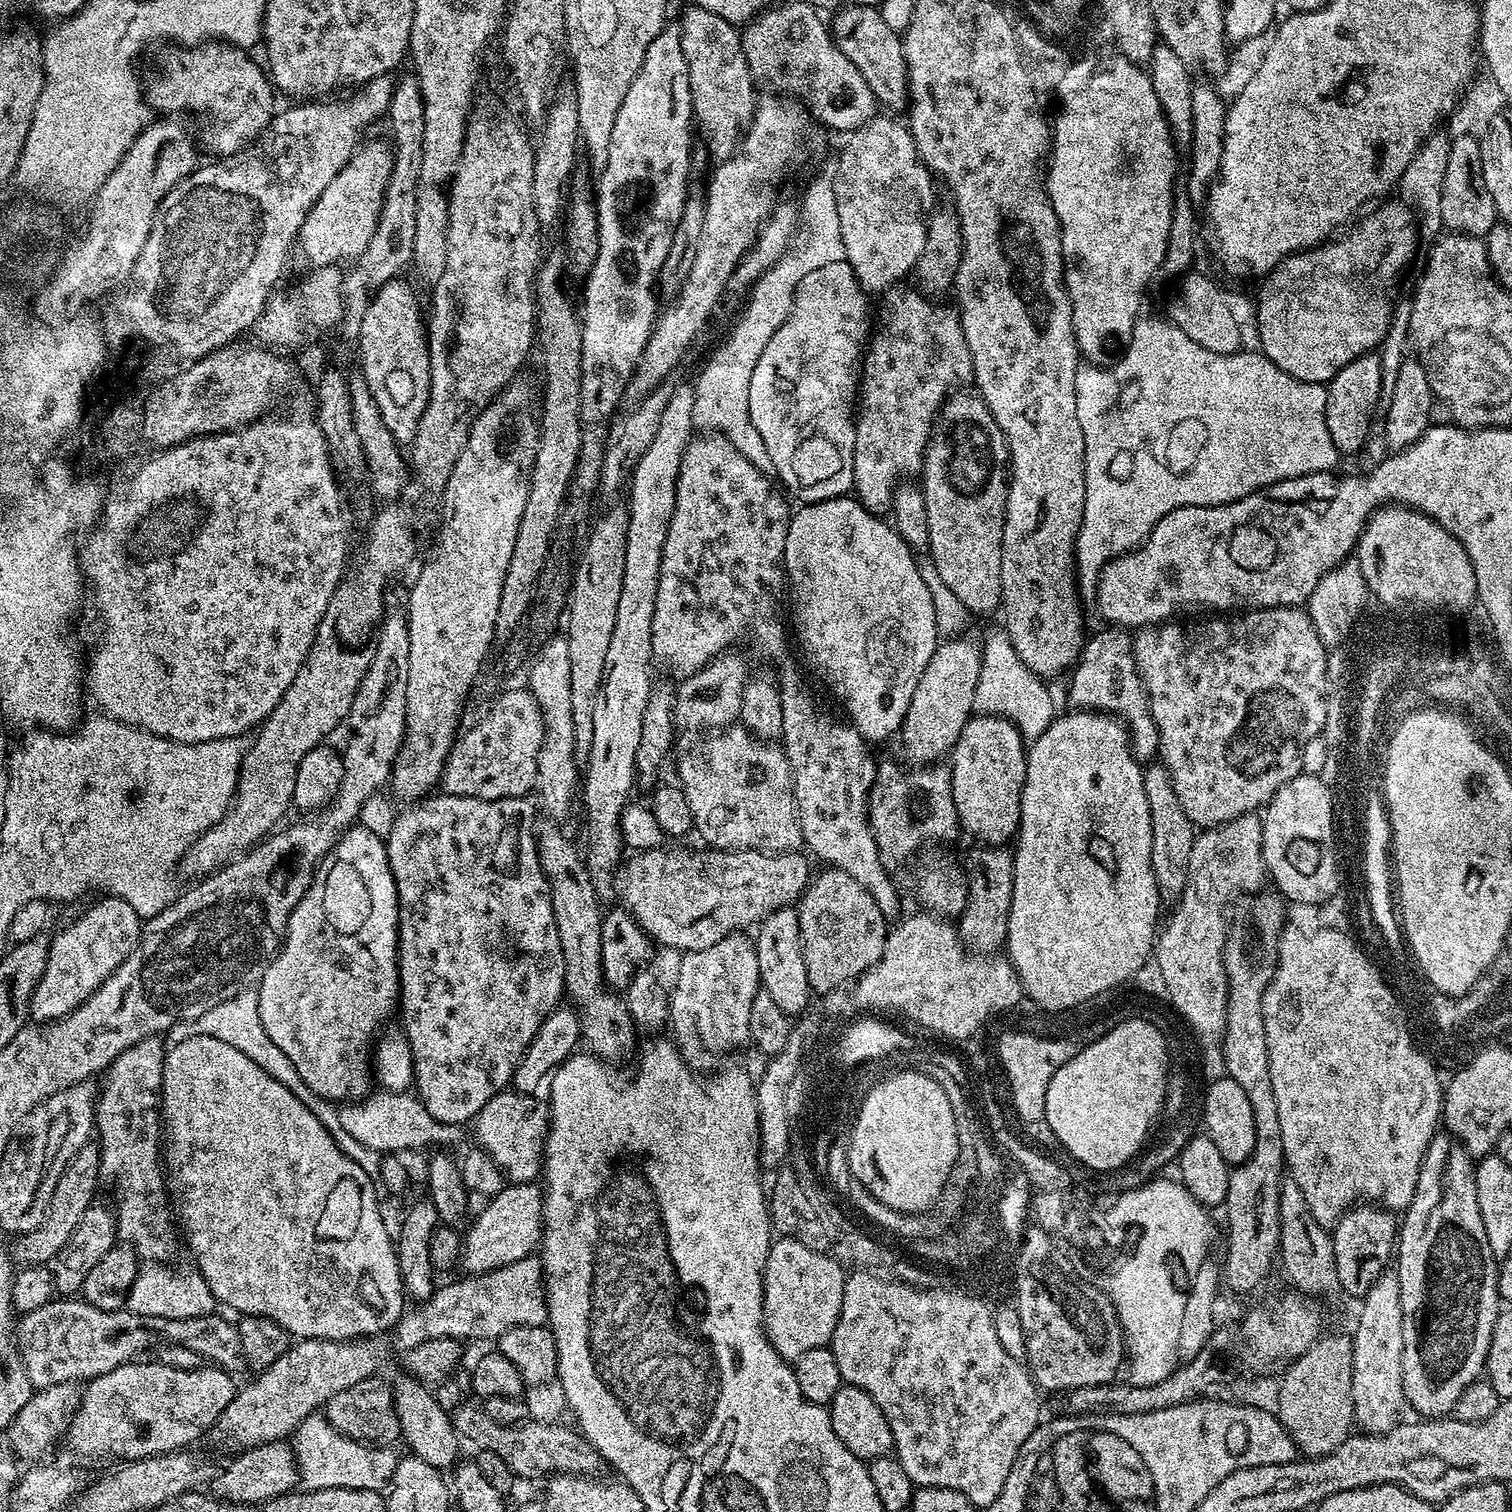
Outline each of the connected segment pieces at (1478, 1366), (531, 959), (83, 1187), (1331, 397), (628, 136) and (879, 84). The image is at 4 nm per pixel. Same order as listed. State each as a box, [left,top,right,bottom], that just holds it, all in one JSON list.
[[1394,1134,1502,1418],[386,795,565,1125],[14,1142,100,1265],[1326,351,1382,454],[581,26,693,425],[830,4,908,114]]

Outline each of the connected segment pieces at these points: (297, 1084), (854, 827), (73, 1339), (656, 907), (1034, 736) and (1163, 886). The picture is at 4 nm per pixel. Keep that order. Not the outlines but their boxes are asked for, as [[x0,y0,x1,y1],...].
[[166,987,381,1176],[778,665,902,921],[14,1298,246,1389],[614,847,814,954],[973,629,1056,741],[1144,762,1198,902]]

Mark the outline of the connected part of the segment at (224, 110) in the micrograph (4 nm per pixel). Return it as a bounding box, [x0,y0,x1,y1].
[146,40,274,158]

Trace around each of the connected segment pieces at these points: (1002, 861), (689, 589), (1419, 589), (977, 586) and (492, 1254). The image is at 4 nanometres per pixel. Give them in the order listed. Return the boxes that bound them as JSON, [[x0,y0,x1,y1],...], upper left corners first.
[[958,846,1015,954],[652,430,790,678],[1354,506,1474,605],[922,391,1010,617],[459,1183,544,1274]]

